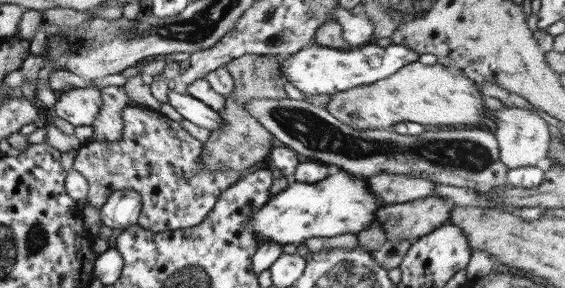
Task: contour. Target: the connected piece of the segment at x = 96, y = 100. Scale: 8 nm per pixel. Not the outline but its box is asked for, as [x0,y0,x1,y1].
[54,83,103,126]

